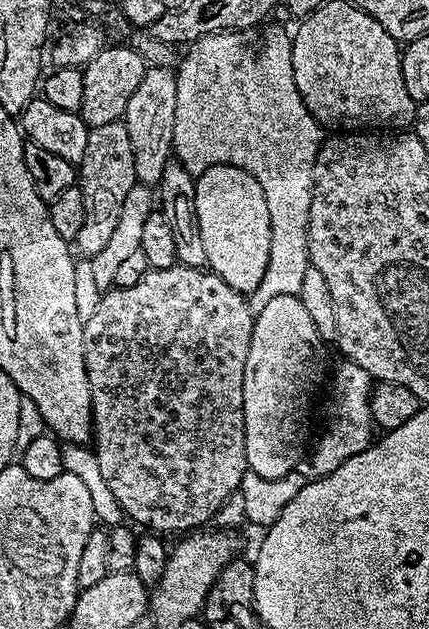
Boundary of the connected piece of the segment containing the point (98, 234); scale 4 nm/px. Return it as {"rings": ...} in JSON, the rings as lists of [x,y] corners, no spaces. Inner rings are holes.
{"rings":[[[123,120],[89,129],[86,152],[78,164],[78,185],[82,200],[86,200],[86,220],[78,231],[74,246],[84,256],[100,254],[118,224],[118,215],[122,212],[122,203],[126,200],[127,193],[132,186],[137,185],[134,148]]]}

